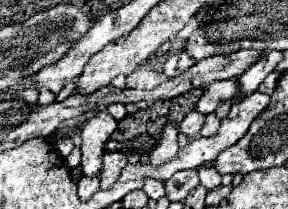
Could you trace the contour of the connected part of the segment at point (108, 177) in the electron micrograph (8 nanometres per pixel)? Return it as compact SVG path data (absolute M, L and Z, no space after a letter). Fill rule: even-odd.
M114 151L114 153L106 153L104 159L102 159L102 171L100 171L100 181L102 181L102 189L110 189L118 177L120 177L120 171L126 167L126 155L120 153L120 151Z

